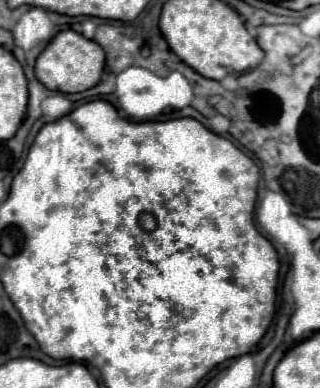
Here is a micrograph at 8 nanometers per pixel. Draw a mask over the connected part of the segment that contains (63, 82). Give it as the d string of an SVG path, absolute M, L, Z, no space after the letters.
M64 30L58 32L52 42L44 48L44 52L38 56L36 60L36 78L50 90L54 92L62 92L62 94L74 94L74 92L84 92L92 86L96 86L100 82L104 70L104 52L102 48L92 42L86 40L82 34L74 32L74 30Z

